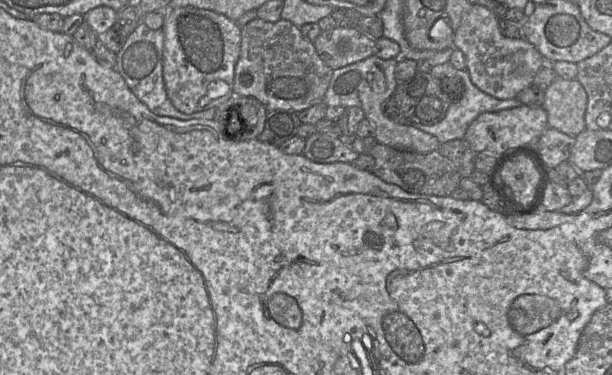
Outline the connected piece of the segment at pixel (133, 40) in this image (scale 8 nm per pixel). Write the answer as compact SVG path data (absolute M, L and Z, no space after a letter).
M141 21L134 31L127 36L123 47L117 53L115 69L123 77L132 93L154 114L180 120L213 120L216 113L215 108L185 114L173 106L167 96L163 78L163 44L163 29L150 29L143 21Z

